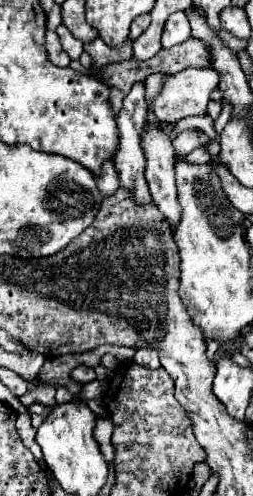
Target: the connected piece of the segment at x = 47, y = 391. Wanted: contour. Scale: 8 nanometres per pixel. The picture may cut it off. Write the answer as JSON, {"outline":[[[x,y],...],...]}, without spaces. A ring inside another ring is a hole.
{"outline":[[[42,384],[42,388],[32,388],[24,396],[20,396],[20,402],[24,406],[30,406],[34,402],[40,402],[44,406],[56,406],[54,394],[56,394],[56,386],[54,384]]]}

